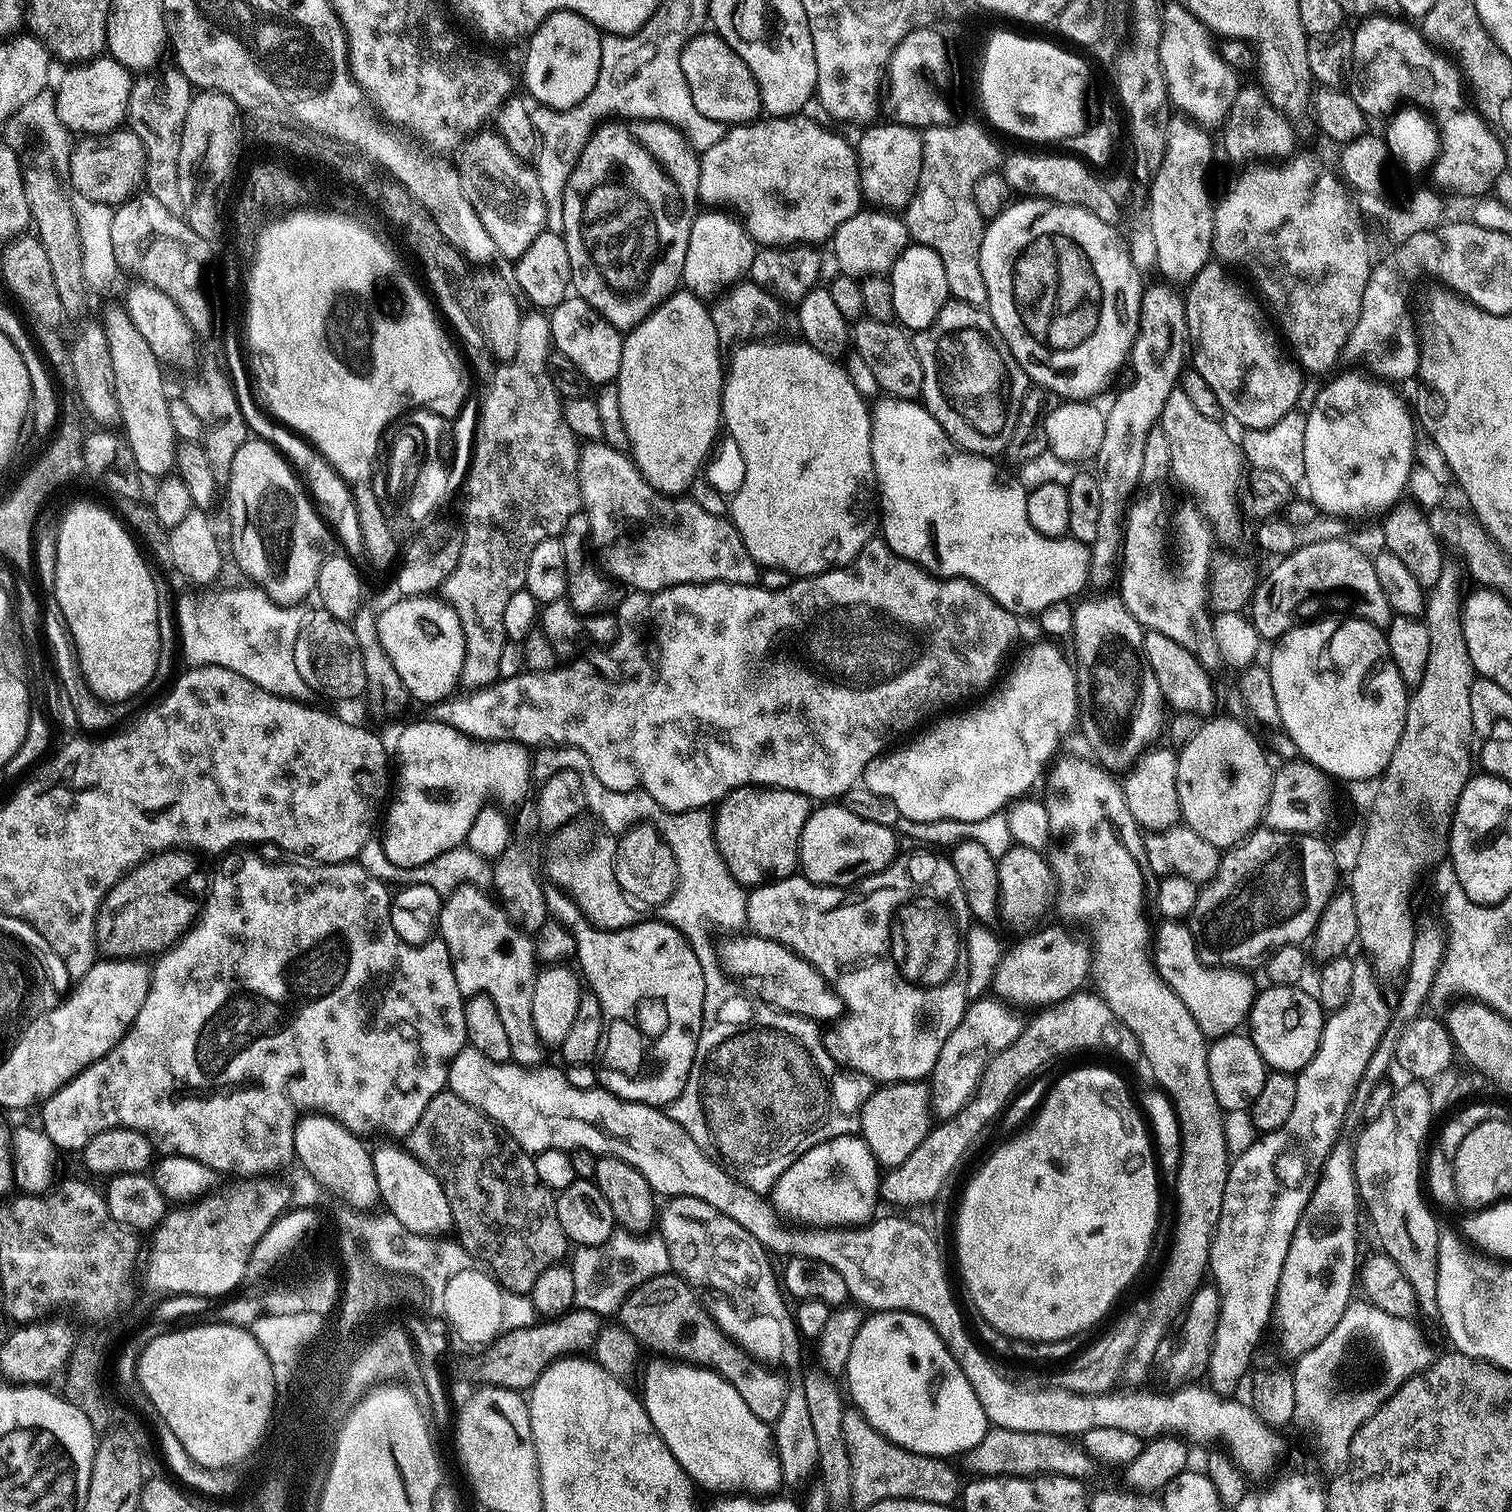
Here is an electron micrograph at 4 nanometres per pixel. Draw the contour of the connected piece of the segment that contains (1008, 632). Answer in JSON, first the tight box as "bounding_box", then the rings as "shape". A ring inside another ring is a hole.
{"bounding_box":[434,538,1016,812],"shape":[[[873,538],[866,542],[866,546],[862,546],[856,559],[847,568],[836,568],[832,572],[823,572],[821,576],[796,578],[789,588],[773,592],[756,584],[722,582],[679,584],[651,594],[629,591],[621,599],[618,609],[616,638],[607,646],[601,647],[604,648],[601,652],[592,652],[589,656],[577,655],[568,662],[573,664],[568,664],[565,668],[557,666],[550,672],[525,670],[520,675],[500,680],[489,688],[478,688],[464,694],[468,696],[453,695],[447,702],[435,705],[434,716],[437,721],[448,724],[470,741],[511,742],[525,746],[544,746],[551,742],[556,746],[582,750],[582,754],[586,754],[590,762],[592,773],[598,778],[598,782],[602,782],[602,786],[615,792],[630,792],[639,785],[666,812],[689,812],[695,808],[708,810],[719,805],[729,792],[744,790],[749,786],[796,792],[800,797],[811,798],[813,801],[816,799],[816,802],[832,802],[857,787],[866,765],[889,746],[895,745],[899,736],[907,737],[929,718],[948,710],[943,708],[948,708],[951,704],[963,705],[973,699],[971,696],[979,688],[987,689],[987,684],[996,675],[1001,675],[1000,663],[1003,662],[1008,647],[1016,640],[1016,620],[1013,613],[1007,612],[1000,604],[995,604],[975,584],[968,580],[945,580],[929,576],[923,568],[916,567],[909,560],[903,560],[901,556],[895,556],[883,539]]]}

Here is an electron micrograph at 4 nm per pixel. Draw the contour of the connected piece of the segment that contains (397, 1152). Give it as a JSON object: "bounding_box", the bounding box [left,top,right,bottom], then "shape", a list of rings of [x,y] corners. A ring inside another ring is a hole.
{"bounding_box":[371,1144,453,1236],"shape":[[[384,1144],[371,1149],[374,1178],[378,1178],[379,1203],[398,1218],[402,1225],[416,1234],[438,1236],[453,1231],[450,1202],[438,1182],[438,1178],[418,1158],[414,1158],[407,1147]]]}

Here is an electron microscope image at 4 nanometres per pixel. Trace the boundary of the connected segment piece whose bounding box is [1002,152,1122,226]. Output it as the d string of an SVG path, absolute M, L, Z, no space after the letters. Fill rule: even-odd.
M1016 152L1013 156L1005 155L1002 160L1002 174L1012 187L1013 193L1024 198L1055 200L1058 204L1078 206L1090 210L1094 218L1113 226L1119 225L1122 204L1114 201L1105 191L1105 181L1095 176L1093 169L1078 156L1031 156L1028 152Z

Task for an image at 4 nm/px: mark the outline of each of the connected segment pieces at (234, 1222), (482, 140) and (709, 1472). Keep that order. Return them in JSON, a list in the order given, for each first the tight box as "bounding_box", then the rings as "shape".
[{"bounding_box":[144,1174,292,1298],"shape":[[[263,1174],[258,1176],[250,1176],[247,1178],[236,1178],[231,1182],[232,1184],[221,1183],[219,1185],[220,1192],[217,1190],[209,1191],[207,1194],[193,1199],[191,1202],[185,1203],[183,1206],[176,1206],[176,1208],[167,1213],[164,1219],[152,1229],[150,1233],[150,1239],[152,1241],[148,1244],[148,1261],[144,1264],[144,1284],[149,1293],[159,1294],[158,1292],[169,1292],[172,1296],[222,1296],[220,1298],[227,1297],[229,1294],[227,1292],[232,1292],[240,1283],[244,1280],[244,1275],[248,1272],[248,1264],[253,1259],[253,1252],[255,1247],[258,1246],[259,1240],[280,1216],[283,1216],[285,1212],[289,1211],[290,1201],[292,1199],[292,1190],[287,1183],[284,1184],[278,1179],[275,1175],[272,1174]]]},{"bounding_box":[454,130,546,262],"shape":[[[479,130],[474,132],[461,143],[454,156],[455,168],[461,176],[462,190],[466,194],[466,198],[470,198],[470,206],[474,206],[478,218],[482,218],[482,226],[486,226],[490,238],[494,238],[494,246],[496,247],[497,253],[499,253],[503,259],[505,256],[505,258],[508,259],[508,262],[515,262],[522,254],[526,254],[527,248],[530,247],[530,242],[534,242],[534,238],[538,238],[538,234],[542,234],[546,230],[546,202],[542,198],[542,186],[538,186],[538,174],[536,173],[535,167],[533,167],[523,155],[515,153],[514,150],[507,145],[507,142],[504,141],[503,137],[500,136],[499,132],[496,130],[488,131],[489,130]]]},{"bounding_box":[644,1358,784,1498],"shape":[[[652,1358],[644,1368],[644,1409],[654,1422],[654,1430],[666,1442],[670,1454],[682,1466],[689,1480],[697,1489],[709,1488],[712,1494],[751,1494],[757,1498],[767,1497],[781,1491],[784,1479],[782,1466],[776,1453],[776,1438],[773,1429],[762,1422],[742,1402],[742,1394],[730,1386],[716,1372],[695,1364],[677,1362],[671,1358]]]}]

